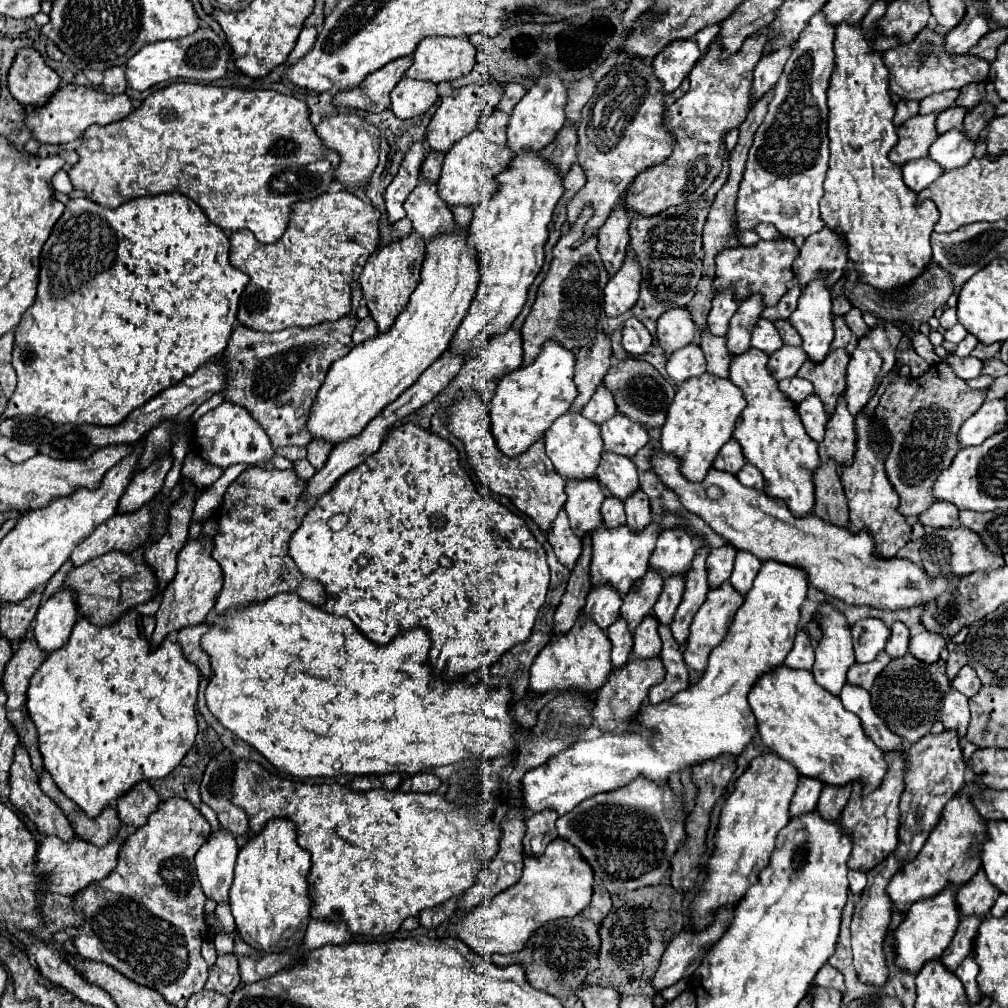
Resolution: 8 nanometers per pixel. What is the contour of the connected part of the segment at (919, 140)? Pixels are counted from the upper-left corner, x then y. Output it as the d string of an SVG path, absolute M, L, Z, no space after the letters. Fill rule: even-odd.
M937 112L931 114L917 114L909 118L905 124L897 128L899 142L897 146L889 152L889 158L895 164L905 164L915 158L927 156L931 144L939 138L937 132Z

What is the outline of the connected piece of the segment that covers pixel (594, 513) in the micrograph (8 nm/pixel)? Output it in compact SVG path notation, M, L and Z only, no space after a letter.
M597 478L567 480L565 494L567 494L565 512L569 516L571 528L577 532L579 538L591 534L601 524L599 506L605 500L599 480Z

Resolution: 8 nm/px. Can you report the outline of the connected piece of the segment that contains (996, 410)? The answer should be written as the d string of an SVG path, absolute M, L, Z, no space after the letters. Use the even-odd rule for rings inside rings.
M1005 398L983 402L983 406L961 426L961 444L977 446L1007 424L1007 402Z

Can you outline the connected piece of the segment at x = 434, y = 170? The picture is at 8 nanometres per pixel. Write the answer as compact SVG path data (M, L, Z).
M431 150L423 162L423 168L421 168L421 176L425 176L427 180L433 180L437 182L439 178L439 172L441 172L441 164L443 164L443 158L445 158L445 152L437 152L437 150Z

